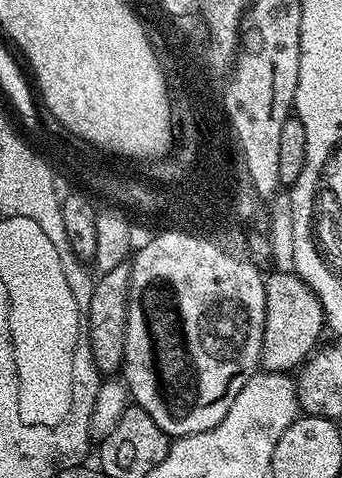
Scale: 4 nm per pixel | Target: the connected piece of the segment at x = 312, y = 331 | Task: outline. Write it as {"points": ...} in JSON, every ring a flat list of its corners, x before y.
{"points":[[274,270,271,273,264,280,266,312,260,349,261,367,267,373,285,373,297,369,311,355,326,323,321,301,300,277,293,271]]}

